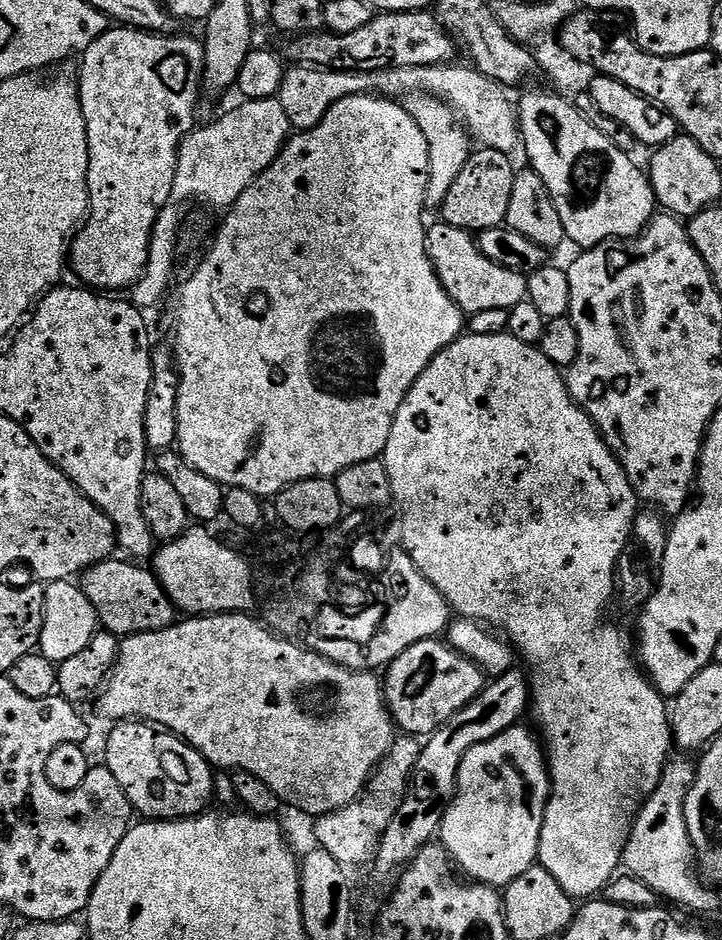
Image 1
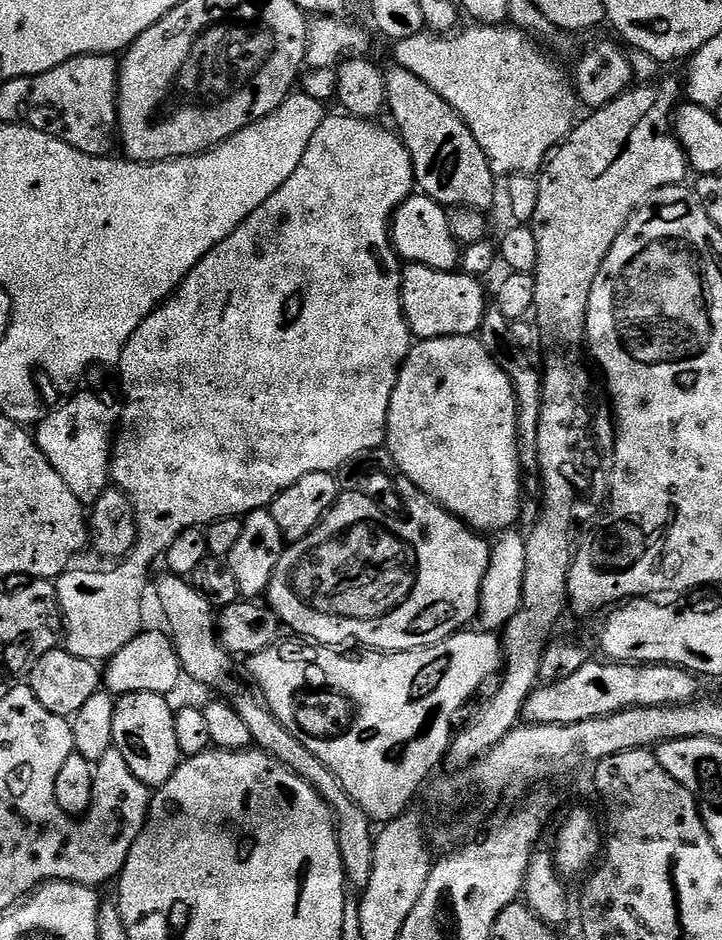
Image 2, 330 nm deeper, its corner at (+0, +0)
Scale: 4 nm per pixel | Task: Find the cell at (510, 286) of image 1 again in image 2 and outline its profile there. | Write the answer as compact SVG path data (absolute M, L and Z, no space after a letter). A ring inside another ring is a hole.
M405 263L400 277L400 301L408 329L417 341L447 336L476 336L483 324L490 296L484 293L479 279L467 276L463 270L443 272L430 266Z

